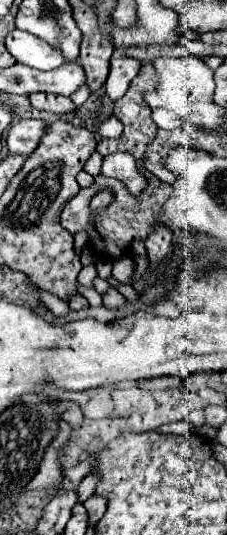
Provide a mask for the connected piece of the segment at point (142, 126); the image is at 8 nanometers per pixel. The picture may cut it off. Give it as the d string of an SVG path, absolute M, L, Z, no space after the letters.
M147 64L147 66L143 66L143 68L139 70L139 76L131 82L127 94L115 102L115 112L113 112L113 114L123 122L125 130L123 130L123 134L121 134L119 138L103 138L103 140L99 142L99 146L97 146L97 152L99 152L99 154L129 152L129 154L137 156L137 160L139 160L139 158L145 158L147 146L149 146L149 144L155 140L155 136L157 136L157 124L155 124L153 118L151 118L151 108L149 108L149 106L145 104L145 100L143 100L143 90L149 90L149 92L157 90L157 82L159 82L159 76L157 76L157 72L155 72L155 68L153 68L151 64Z

